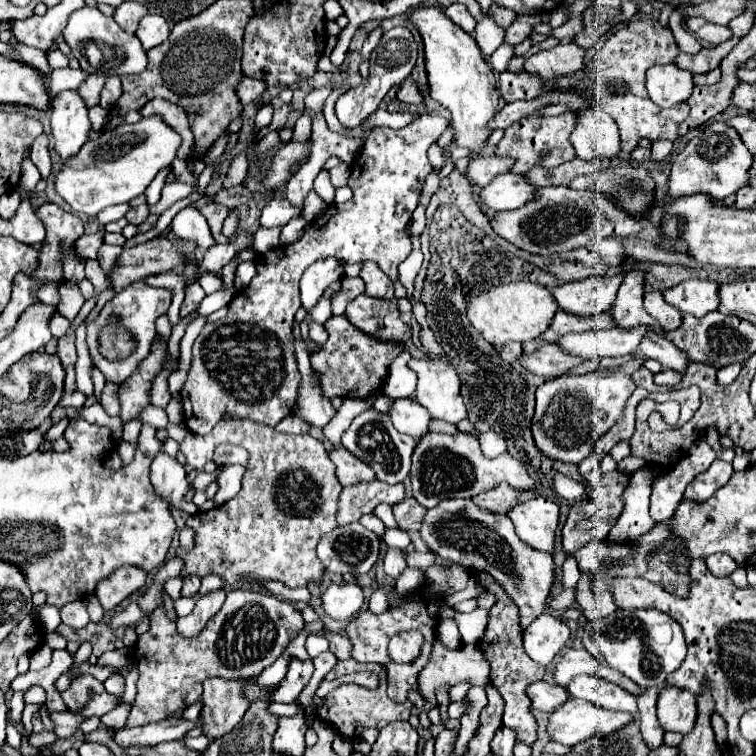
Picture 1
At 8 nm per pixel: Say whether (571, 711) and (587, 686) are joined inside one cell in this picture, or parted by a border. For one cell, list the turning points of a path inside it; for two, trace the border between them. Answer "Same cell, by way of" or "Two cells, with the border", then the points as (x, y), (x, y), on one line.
Two cells, with the border (571, 697), (584, 699), (603, 709), (632, 713), (637, 717)

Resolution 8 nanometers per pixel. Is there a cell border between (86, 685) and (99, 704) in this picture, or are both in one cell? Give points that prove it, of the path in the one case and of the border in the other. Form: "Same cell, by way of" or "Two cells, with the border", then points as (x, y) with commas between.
Two cells, with the border (78, 714), (85, 707), (85, 705), (89, 703), (89, 700), (92, 697), (94, 697), (95, 695), (99, 695), (105, 691)

